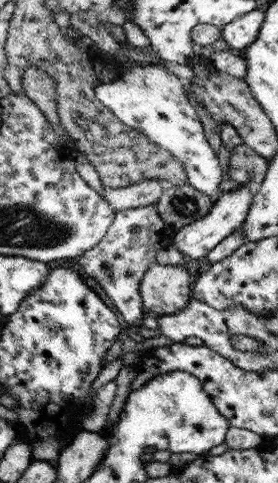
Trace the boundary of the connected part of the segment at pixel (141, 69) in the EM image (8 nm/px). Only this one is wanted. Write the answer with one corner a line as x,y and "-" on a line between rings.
144,63
142,66
130,66
123,74
94,87
96,100
106,107
120,123
134,128
145,135
154,145
170,152
184,168
187,183
207,196
218,197
218,183
222,180
222,171
217,155
208,146
204,138
202,123
188,103
186,95
174,74

